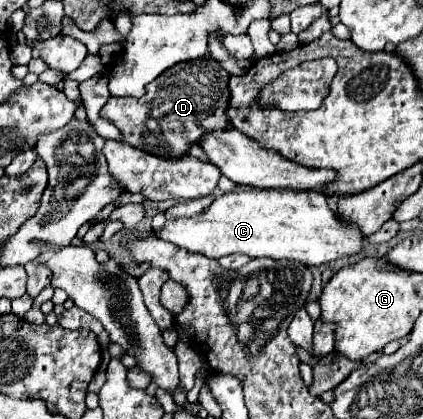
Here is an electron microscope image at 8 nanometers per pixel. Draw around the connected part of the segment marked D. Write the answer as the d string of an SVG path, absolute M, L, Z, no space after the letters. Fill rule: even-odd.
M211 57L177 63L151 81L143 97L109 97L99 115L111 121L121 131L123 141L133 147L159 157L181 157L189 143L199 143L205 131L229 127L225 117L227 81L229 73Z

